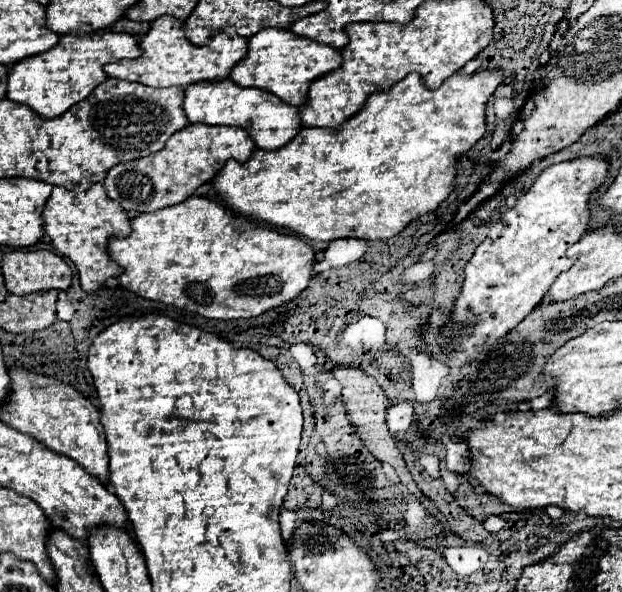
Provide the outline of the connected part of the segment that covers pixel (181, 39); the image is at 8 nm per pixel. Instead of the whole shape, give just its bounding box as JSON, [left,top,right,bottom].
[105,16,247,88]

